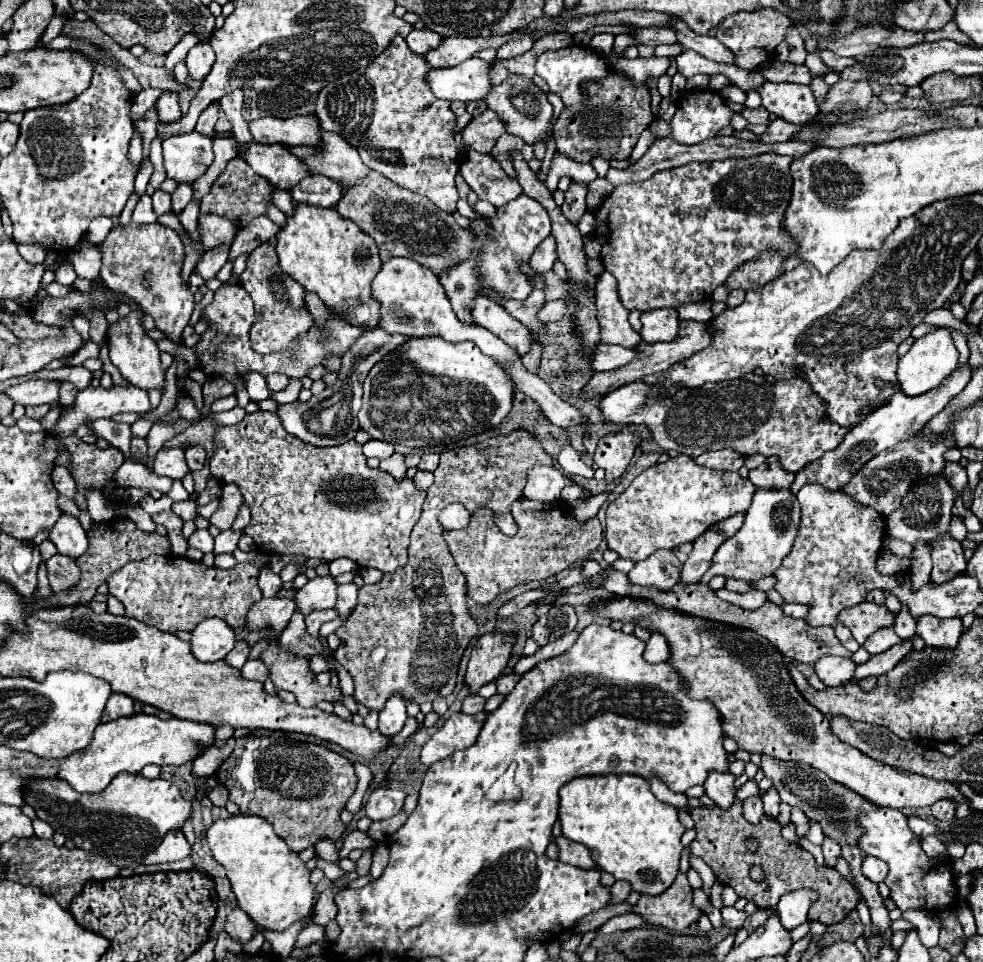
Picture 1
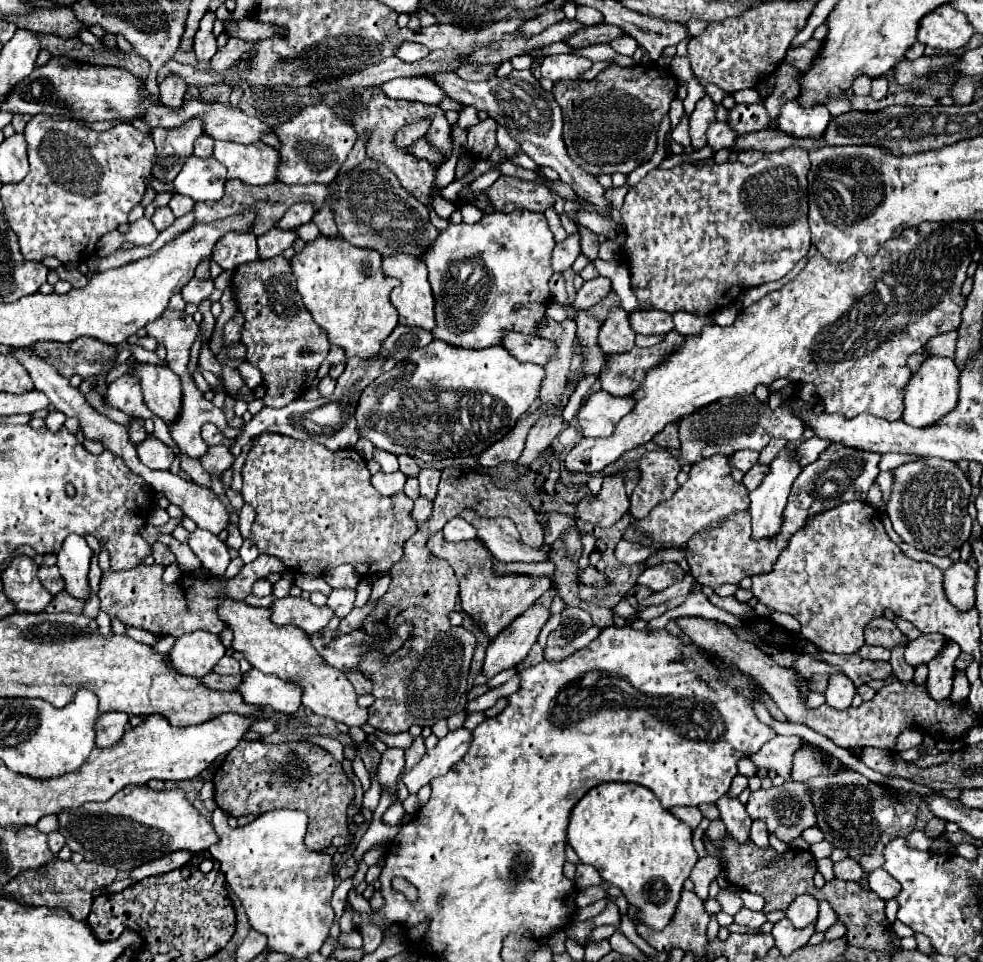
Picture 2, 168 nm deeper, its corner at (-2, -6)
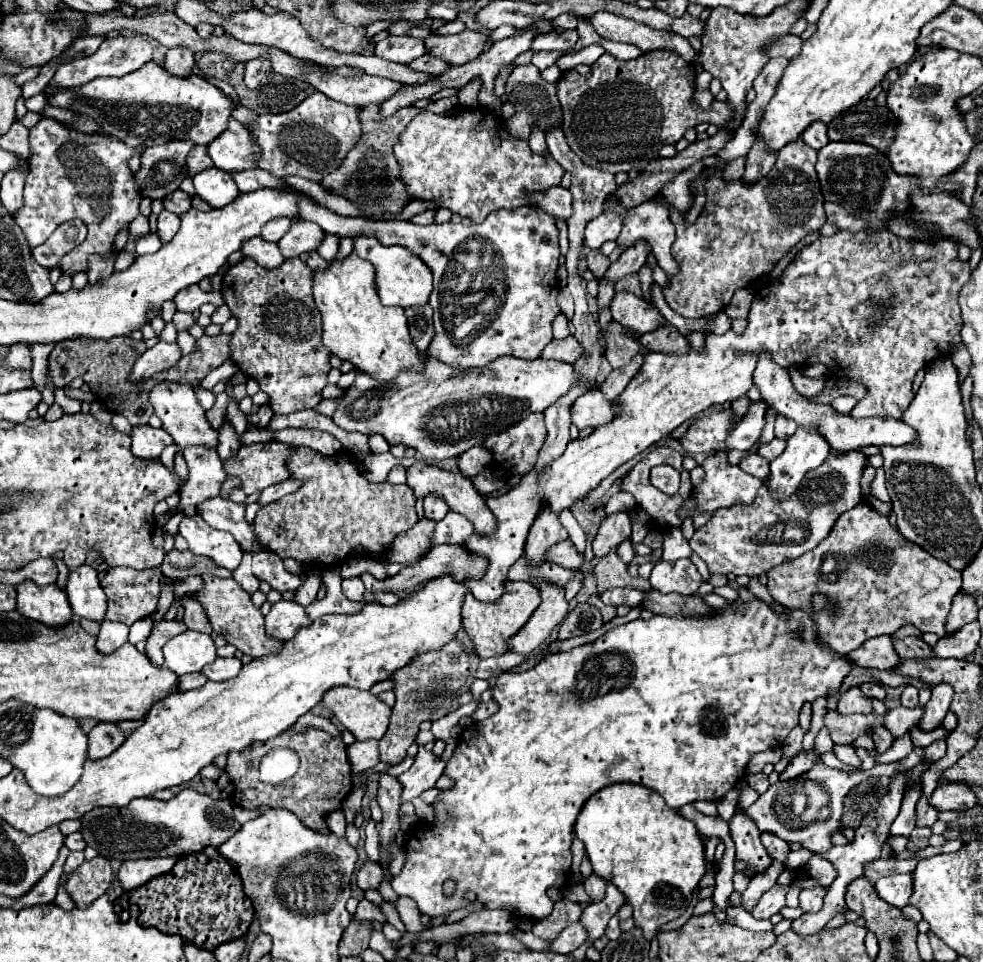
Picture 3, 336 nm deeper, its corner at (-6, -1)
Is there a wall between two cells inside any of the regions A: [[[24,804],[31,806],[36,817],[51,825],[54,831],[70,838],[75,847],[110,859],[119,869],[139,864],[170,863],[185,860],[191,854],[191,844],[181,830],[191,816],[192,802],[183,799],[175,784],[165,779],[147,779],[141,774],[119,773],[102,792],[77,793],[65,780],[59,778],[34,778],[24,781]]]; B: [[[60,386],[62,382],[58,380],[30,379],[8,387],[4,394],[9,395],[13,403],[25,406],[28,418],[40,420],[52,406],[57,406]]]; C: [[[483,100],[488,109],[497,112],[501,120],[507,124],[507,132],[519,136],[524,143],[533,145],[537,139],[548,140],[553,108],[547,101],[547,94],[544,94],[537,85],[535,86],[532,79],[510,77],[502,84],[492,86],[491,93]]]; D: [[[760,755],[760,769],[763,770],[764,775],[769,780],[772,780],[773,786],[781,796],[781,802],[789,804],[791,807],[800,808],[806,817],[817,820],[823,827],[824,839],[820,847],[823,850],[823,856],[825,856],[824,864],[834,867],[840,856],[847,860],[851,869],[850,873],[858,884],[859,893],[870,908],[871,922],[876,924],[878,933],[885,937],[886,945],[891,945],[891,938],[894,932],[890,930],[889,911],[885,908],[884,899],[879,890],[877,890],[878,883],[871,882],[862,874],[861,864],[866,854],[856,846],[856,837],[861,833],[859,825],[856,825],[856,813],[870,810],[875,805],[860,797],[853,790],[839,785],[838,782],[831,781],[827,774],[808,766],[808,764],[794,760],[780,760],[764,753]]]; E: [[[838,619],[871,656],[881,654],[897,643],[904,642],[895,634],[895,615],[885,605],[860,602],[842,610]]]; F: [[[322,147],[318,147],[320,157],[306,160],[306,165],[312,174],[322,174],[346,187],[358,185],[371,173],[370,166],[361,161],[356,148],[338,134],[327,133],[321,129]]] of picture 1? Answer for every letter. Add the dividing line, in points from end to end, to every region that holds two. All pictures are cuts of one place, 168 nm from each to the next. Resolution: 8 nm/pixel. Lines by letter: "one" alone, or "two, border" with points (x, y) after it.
A: two, border (180, 829), (172, 828), (142, 861), (143, 863)
B: two, border (53, 405), (50, 403), (40, 403), (25, 407)
C: one
D: two, border (824, 835), (829, 835), (835, 840), (841, 855)
E: two, border (892, 625), (879, 627), (864, 640), (862, 645)
F: one

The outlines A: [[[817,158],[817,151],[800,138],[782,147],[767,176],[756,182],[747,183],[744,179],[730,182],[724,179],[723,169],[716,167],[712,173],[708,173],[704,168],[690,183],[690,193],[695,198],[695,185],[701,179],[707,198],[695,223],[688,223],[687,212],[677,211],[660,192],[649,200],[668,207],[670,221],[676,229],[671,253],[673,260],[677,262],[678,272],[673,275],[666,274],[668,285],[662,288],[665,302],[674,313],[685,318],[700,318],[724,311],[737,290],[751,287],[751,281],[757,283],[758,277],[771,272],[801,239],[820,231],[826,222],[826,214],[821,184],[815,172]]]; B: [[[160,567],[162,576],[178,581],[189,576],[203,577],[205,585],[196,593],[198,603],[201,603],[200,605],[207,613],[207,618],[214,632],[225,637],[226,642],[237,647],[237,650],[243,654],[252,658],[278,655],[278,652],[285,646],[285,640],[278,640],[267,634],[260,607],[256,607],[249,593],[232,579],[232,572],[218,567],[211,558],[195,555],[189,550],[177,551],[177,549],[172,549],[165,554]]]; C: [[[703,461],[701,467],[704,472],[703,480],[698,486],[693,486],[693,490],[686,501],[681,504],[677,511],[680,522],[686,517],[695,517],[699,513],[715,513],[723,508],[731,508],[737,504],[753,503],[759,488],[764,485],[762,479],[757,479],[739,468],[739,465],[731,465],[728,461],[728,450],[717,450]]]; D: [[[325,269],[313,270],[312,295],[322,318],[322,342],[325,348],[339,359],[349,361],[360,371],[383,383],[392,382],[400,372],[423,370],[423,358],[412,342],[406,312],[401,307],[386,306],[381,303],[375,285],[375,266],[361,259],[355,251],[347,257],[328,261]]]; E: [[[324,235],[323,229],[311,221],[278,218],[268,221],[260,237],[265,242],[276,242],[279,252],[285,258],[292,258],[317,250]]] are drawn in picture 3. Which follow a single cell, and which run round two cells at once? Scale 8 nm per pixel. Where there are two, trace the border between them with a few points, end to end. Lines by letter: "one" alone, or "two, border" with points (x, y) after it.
A: one
B: two, border (201, 575), (207, 573), (231, 578)
C: one
D: one
E: two, border (295, 221), (285, 232), (275, 241)

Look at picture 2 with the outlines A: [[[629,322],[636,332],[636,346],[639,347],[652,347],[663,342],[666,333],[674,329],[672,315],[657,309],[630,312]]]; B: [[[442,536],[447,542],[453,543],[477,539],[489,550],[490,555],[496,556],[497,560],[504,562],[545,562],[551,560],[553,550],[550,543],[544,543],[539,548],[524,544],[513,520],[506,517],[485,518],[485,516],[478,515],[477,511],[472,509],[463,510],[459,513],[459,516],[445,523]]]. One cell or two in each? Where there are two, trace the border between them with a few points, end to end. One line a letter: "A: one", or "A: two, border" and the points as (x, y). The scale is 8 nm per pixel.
A: two, border (636, 335), (638, 333), (664, 335)
B: two, border (458, 516), (465, 519), (474, 528), (476, 538)

